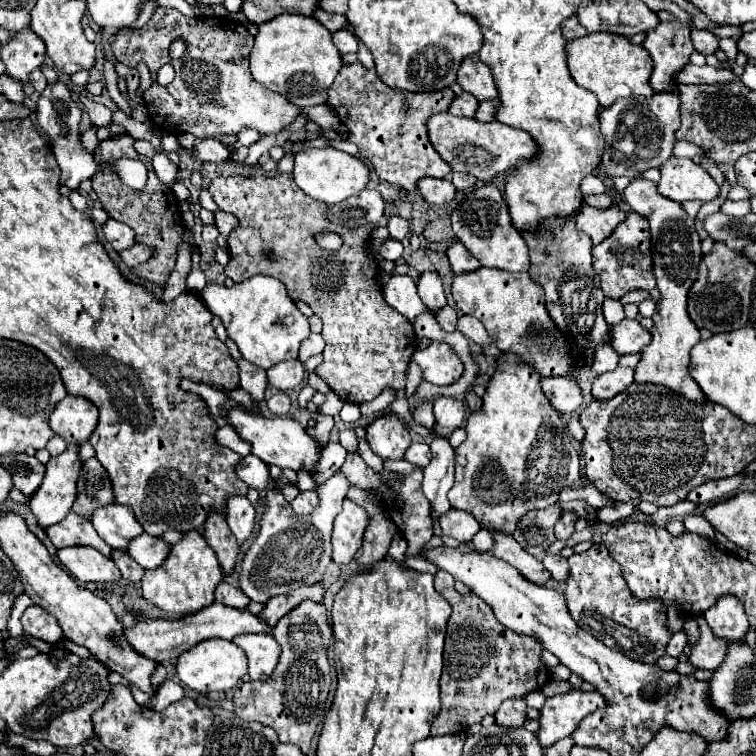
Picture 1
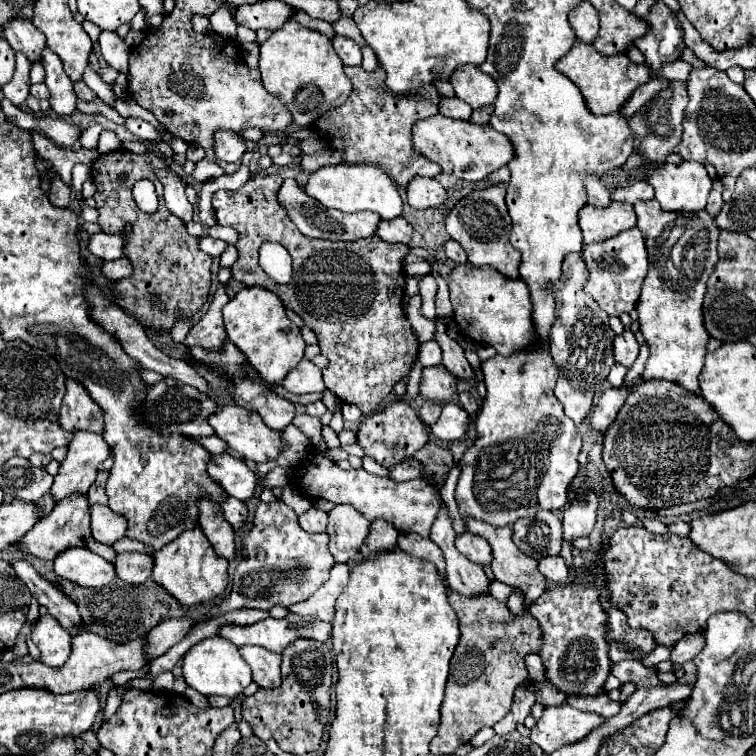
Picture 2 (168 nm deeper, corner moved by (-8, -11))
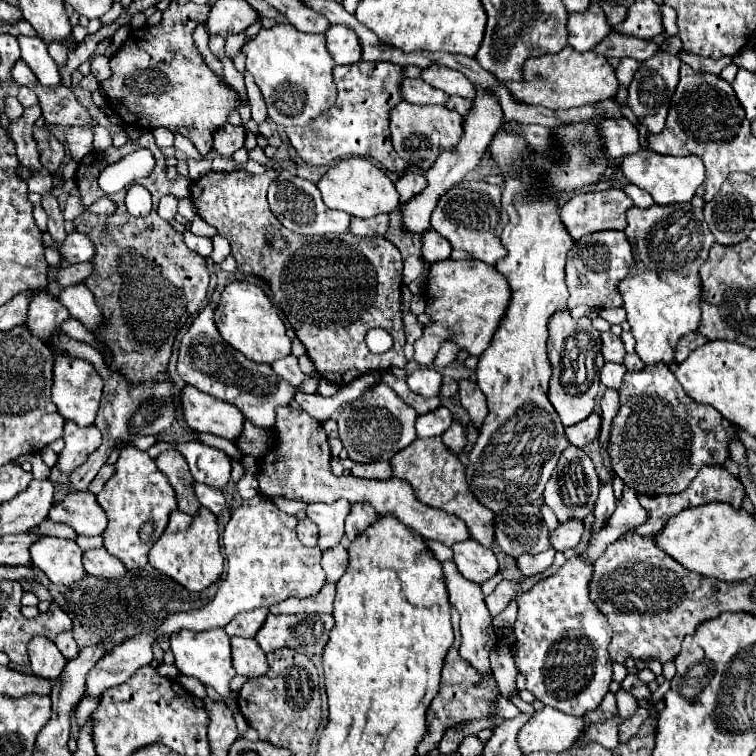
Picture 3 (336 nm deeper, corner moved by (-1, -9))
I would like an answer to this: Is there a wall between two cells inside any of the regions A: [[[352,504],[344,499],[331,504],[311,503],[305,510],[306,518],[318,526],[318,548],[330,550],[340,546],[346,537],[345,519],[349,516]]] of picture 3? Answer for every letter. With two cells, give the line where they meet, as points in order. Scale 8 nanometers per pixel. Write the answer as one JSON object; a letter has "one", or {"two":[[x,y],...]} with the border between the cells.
{"A":"one"}

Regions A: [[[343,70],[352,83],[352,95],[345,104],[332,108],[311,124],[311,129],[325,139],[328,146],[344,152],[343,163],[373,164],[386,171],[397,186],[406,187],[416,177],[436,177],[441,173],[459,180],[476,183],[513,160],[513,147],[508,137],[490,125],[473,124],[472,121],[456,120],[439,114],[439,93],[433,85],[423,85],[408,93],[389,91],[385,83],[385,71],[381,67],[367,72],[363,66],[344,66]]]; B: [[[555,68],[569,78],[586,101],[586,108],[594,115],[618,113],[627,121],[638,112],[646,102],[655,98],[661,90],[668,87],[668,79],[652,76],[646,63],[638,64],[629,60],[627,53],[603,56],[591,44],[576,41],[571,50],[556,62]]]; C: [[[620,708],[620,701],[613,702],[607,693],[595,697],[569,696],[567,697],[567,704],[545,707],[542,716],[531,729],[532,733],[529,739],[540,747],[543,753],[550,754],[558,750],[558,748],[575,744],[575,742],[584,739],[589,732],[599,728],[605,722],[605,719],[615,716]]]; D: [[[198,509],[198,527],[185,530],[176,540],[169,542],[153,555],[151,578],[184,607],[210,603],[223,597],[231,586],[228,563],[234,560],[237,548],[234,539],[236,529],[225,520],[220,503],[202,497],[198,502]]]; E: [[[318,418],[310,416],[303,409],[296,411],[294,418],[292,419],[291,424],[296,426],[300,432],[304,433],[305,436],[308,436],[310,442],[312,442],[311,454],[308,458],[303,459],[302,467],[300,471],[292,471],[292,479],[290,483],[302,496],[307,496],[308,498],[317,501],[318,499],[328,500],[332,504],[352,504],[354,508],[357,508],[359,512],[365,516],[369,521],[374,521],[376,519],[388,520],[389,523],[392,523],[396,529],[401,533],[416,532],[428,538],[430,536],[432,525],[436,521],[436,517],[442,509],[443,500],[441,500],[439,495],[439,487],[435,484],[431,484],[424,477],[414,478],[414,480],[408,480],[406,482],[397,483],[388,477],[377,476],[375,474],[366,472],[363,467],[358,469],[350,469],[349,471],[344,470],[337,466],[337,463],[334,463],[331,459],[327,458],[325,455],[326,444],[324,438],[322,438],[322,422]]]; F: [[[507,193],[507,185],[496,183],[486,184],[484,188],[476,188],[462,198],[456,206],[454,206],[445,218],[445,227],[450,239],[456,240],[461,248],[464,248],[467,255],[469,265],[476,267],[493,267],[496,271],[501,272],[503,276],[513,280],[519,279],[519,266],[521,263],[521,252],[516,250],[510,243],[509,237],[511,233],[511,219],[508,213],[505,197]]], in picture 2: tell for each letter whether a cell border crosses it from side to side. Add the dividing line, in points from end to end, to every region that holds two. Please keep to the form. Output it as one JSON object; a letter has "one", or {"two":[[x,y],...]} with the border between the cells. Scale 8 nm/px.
{"A":{"two":[[438,113],[419,119],[411,127],[411,145],[420,155],[433,161],[442,172]]},"B":{"two":[[651,75],[646,82],[642,83],[619,106],[617,112]]},"C":{"two":[[567,704],[569,703],[582,711],[596,713],[604,719]]},"D":{"two":[[198,527],[207,537],[213,549],[229,560]]},"E":"one","F":"one"}

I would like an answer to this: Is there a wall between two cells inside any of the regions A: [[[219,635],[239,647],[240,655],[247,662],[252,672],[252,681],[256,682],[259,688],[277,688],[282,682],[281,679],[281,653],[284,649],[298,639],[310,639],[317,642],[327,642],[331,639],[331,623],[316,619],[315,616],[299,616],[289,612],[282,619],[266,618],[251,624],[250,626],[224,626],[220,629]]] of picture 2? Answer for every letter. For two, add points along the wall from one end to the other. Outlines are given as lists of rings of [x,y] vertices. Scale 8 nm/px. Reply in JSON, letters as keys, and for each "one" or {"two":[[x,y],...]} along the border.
{"A":{"two":[[238,646],[254,644],[280,654]]}}

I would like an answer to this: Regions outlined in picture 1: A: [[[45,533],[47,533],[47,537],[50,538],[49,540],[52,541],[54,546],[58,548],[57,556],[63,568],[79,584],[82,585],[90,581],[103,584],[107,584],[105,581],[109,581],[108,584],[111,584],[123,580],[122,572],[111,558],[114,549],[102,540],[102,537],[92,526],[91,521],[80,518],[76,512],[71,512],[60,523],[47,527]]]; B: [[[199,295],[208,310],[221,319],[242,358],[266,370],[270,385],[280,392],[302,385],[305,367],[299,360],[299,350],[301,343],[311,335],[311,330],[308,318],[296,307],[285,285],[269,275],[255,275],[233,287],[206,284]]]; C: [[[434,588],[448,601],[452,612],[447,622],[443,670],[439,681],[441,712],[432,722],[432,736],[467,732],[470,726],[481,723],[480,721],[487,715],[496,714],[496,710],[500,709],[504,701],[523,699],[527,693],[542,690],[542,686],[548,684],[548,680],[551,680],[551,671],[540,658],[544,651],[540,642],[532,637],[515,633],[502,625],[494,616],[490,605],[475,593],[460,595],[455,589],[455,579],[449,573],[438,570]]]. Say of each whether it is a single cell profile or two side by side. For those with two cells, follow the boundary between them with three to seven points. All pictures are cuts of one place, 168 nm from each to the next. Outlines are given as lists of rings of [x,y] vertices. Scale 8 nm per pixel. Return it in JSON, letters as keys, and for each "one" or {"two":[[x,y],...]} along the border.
{"A":{"two":[[58,549],[63,546],[91,546],[110,558]]},"B":{"two":[[298,358],[281,360],[266,370]]},"C":"one"}

